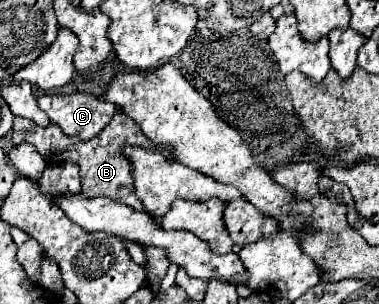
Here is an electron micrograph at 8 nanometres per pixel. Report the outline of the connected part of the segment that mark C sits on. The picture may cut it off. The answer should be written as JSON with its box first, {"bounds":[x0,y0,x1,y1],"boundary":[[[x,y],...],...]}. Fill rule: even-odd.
{"bounds":[39,93,117,141],"boundary":[[[85,93],[43,95],[39,97],[39,107],[65,135],[79,137],[81,141],[89,141],[101,133],[117,111],[113,103]]]}

